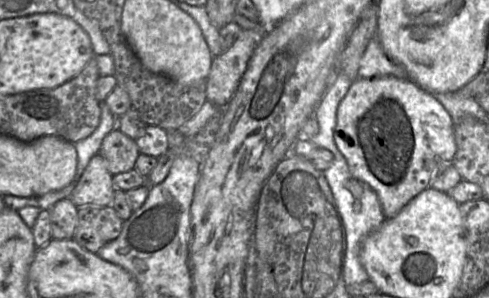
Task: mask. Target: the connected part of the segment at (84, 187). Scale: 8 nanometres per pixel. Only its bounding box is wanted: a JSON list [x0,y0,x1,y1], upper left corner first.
[70,155,115,207]

